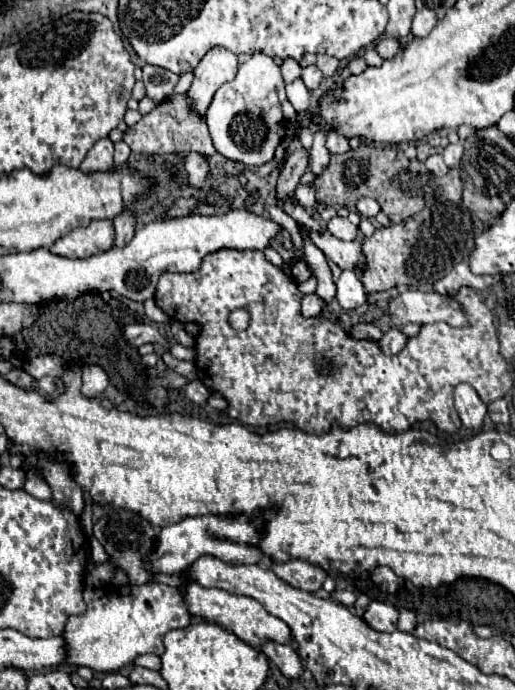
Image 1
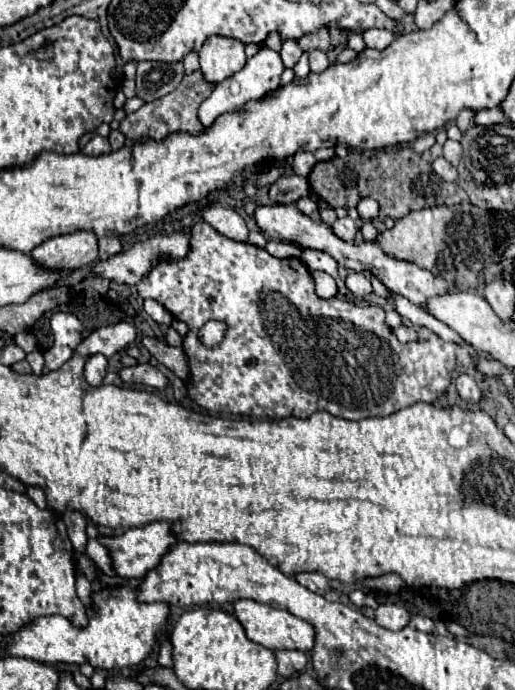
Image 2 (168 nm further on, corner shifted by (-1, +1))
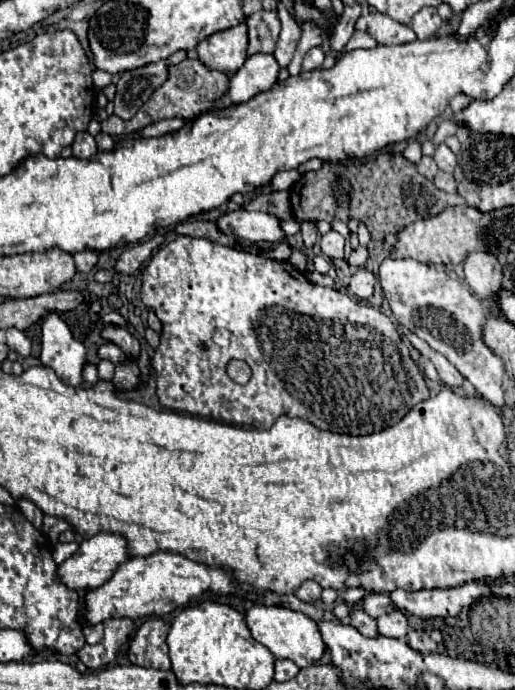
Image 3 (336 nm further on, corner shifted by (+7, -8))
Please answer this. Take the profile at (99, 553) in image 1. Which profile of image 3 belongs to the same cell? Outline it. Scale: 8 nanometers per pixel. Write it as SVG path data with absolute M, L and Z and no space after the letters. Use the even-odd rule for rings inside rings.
M58 542L58 544L54 546L54 558L56 558L56 564L60 566L60 564L62 564L64 560L68 560L76 550L78 550L78 542L66 542L66 544Z

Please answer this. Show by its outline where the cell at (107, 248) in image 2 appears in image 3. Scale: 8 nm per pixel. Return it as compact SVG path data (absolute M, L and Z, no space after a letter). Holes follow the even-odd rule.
M82 250L82 252L76 252L74 254L74 262L76 262L76 268L80 272L90 272L96 268L98 264L98 252L94 250Z

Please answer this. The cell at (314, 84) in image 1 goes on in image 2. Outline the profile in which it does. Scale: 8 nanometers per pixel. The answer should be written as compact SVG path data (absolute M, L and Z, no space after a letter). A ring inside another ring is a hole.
M320 49L310 51L310 69L314 73L322 73L328 65L330 65L330 61L328 61L328 57L326 57L324 51L320 51Z

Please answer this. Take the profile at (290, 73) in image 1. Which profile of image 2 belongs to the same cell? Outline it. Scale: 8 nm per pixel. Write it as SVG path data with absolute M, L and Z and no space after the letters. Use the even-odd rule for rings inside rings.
M288 39L288 41L284 41L284 45L280 49L280 55L282 55L282 61L284 61L286 67L294 67L298 63L300 55L302 55L302 49L298 47L298 41Z

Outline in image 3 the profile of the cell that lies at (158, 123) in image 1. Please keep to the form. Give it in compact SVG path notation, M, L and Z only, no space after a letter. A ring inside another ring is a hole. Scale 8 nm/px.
M184 60L176 66L170 66L168 72L170 72L168 82L164 82L164 86L160 86L160 90L156 90L156 94L152 94L152 98L138 110L138 116L130 118L128 122L118 116L110 116L106 122L102 122L102 132L110 134L110 136L128 136L128 134L140 132L148 124L164 120L164 118L192 118L194 120L200 114L210 112L214 108L214 100L220 94L224 94L224 90L228 88L228 78L230 78L224 72L208 70L206 66L202 66L200 60Z

